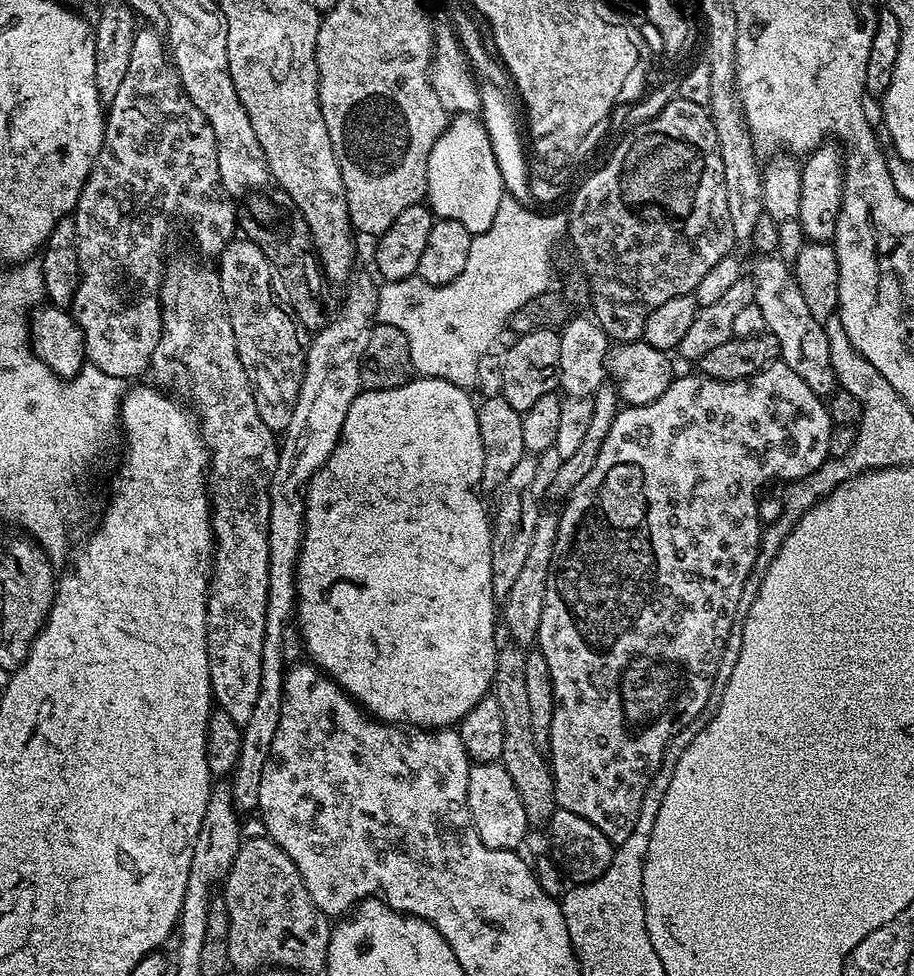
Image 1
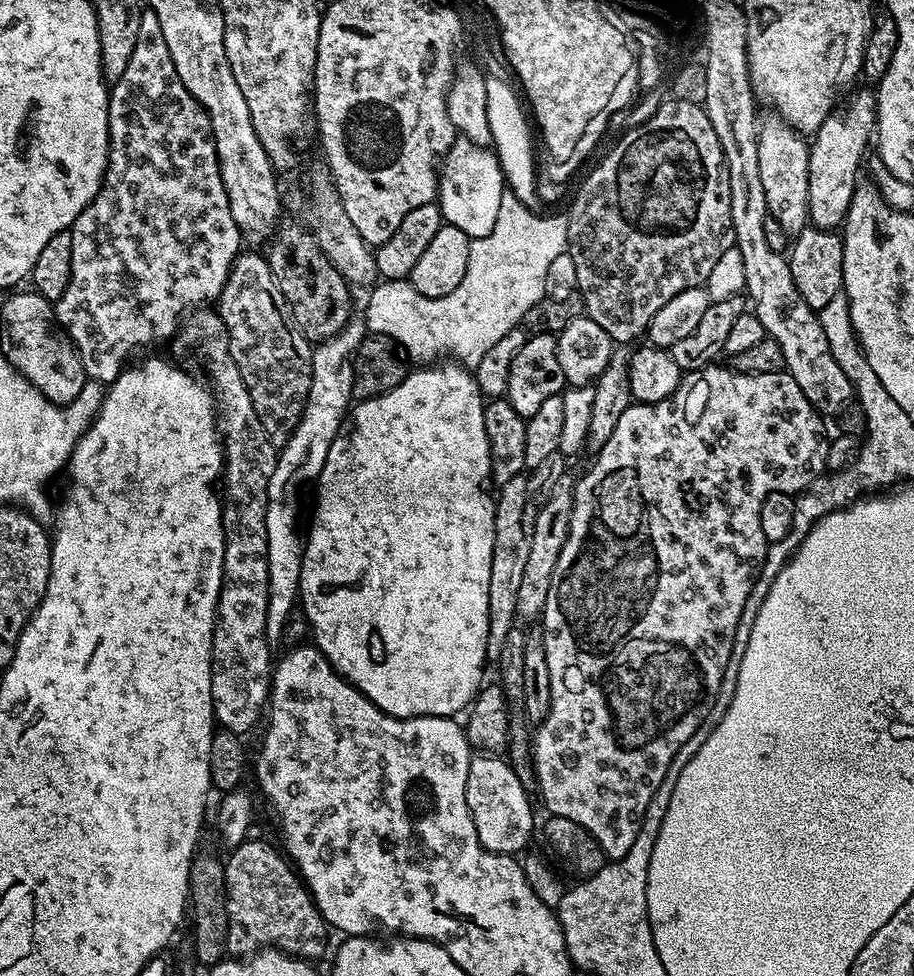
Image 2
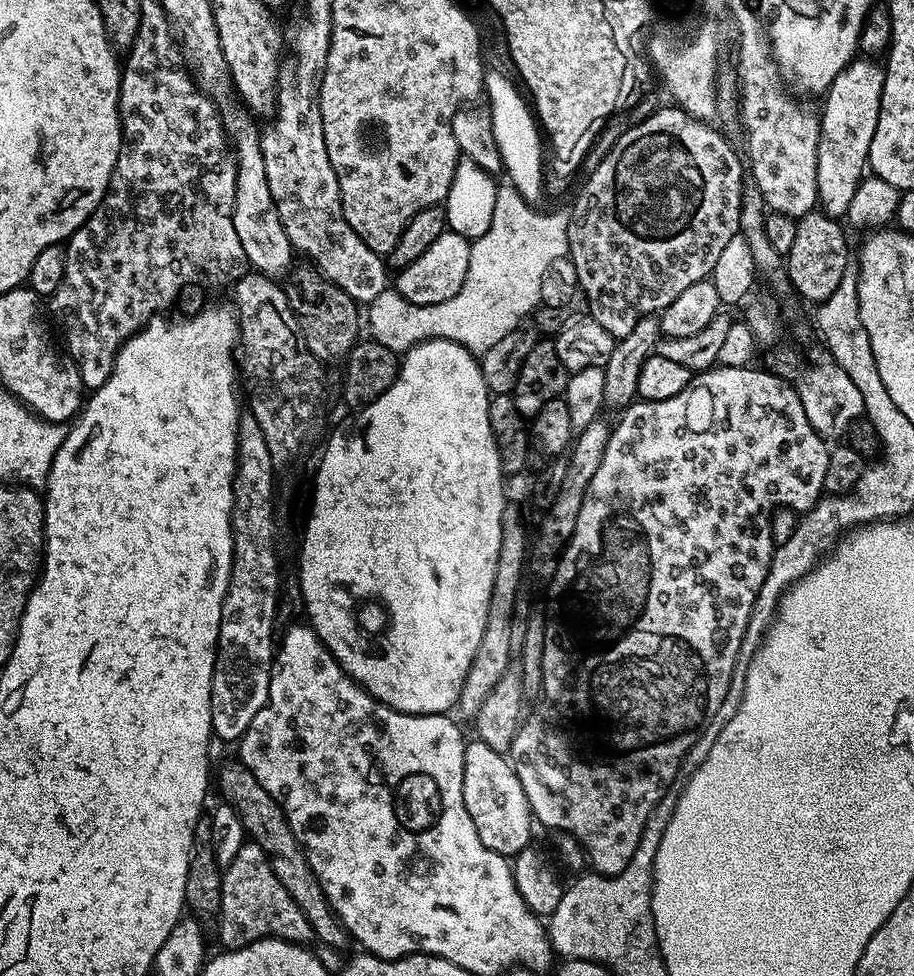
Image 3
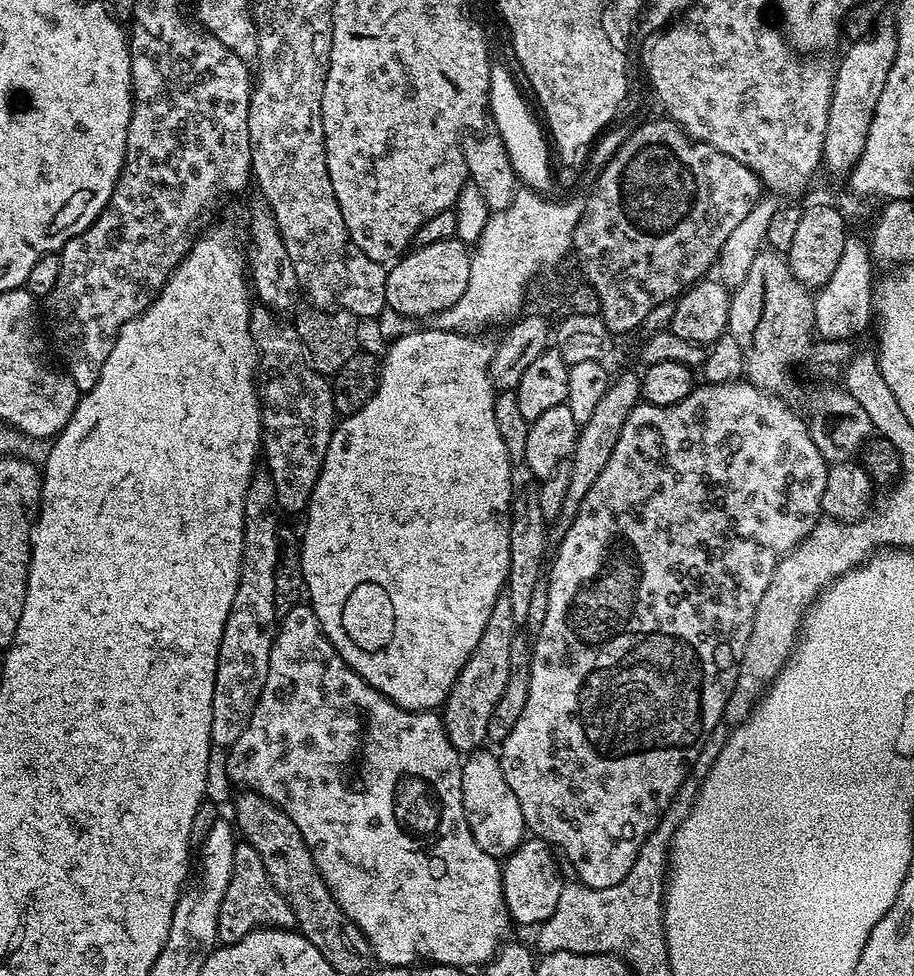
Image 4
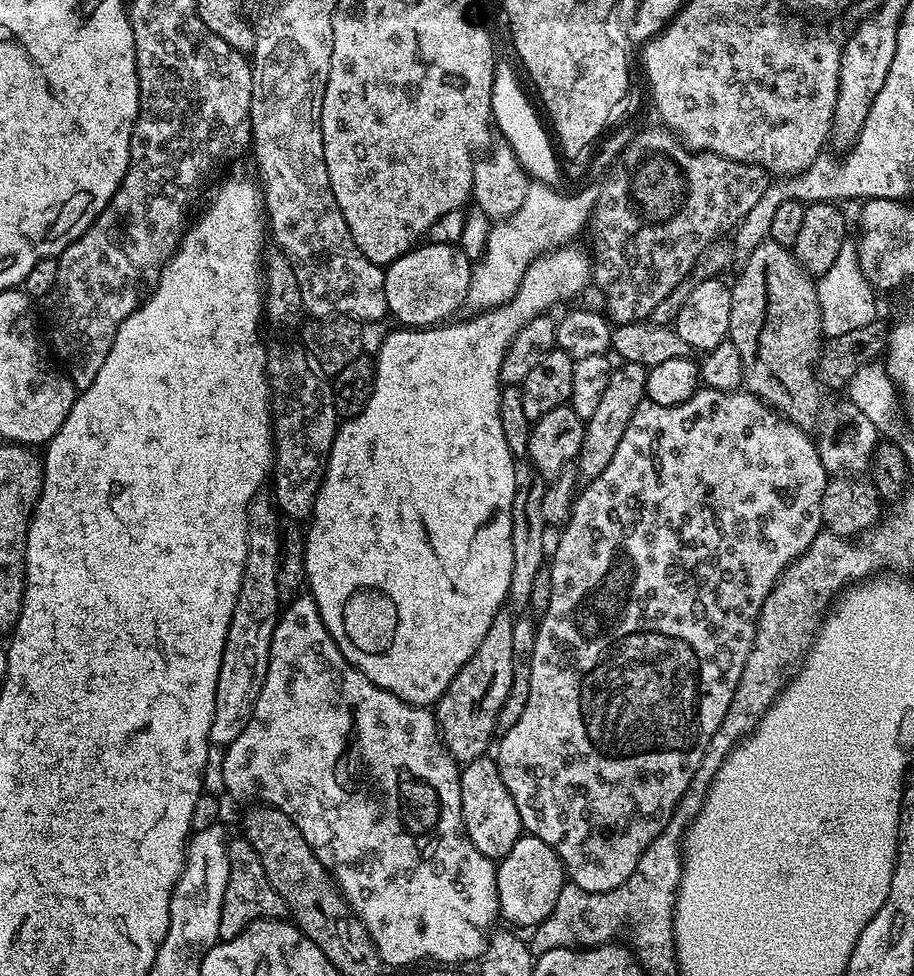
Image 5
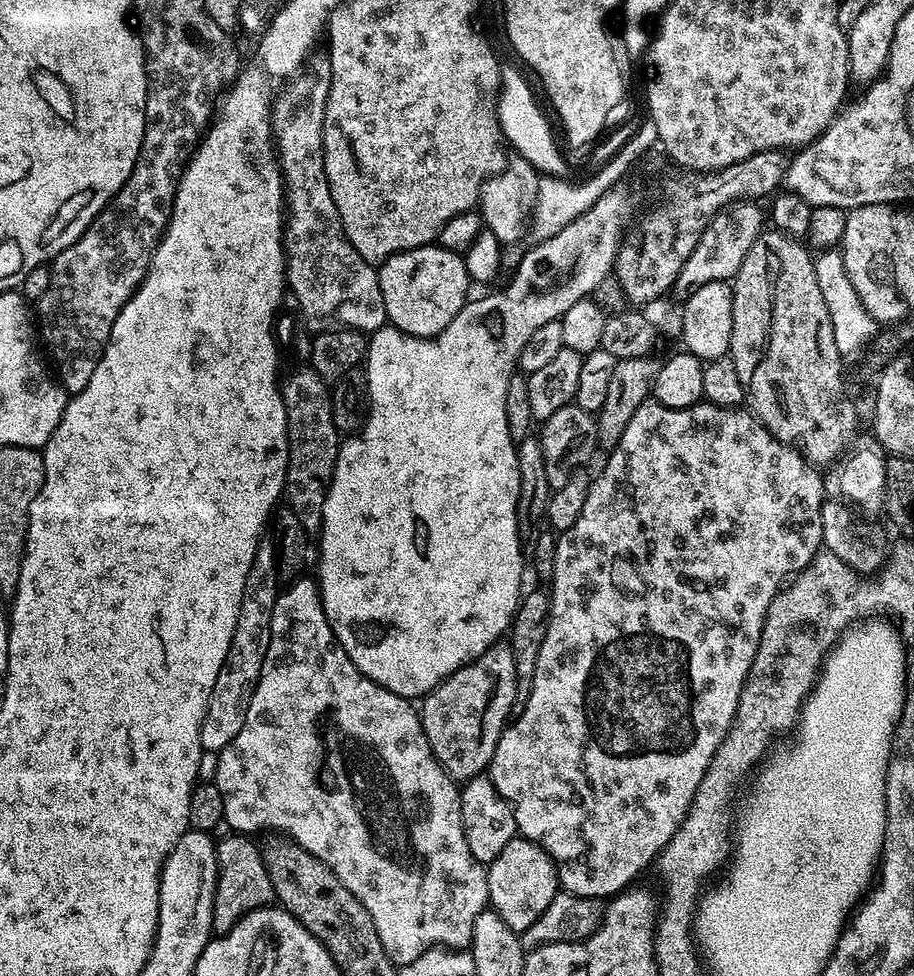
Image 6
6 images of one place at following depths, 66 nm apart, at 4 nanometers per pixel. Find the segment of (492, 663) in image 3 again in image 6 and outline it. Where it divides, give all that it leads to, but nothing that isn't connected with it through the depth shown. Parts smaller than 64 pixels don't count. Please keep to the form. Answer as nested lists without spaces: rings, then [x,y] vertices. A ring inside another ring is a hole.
[[[497,642],[489,646],[474,662],[462,666],[457,672],[449,672],[433,692],[423,697],[418,711],[422,730],[432,747],[436,761],[448,771],[448,775],[457,782],[467,782],[481,775],[492,763],[492,755],[498,746],[500,736],[512,716],[514,694],[516,693],[516,675],[514,674],[514,654],[508,642]]]

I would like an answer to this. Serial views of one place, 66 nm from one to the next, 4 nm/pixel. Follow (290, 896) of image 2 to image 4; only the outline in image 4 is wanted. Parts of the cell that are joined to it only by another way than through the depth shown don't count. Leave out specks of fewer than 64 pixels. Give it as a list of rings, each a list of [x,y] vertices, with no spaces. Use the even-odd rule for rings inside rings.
[[[240,842],[234,850],[234,866],[230,870],[230,882],[226,886],[226,894],[218,910],[218,926],[216,939],[221,945],[233,944],[243,938],[246,933],[256,928],[296,928],[294,910],[274,890],[270,878],[266,874],[266,866],[262,866],[262,858],[258,858],[258,850],[254,846]]]

